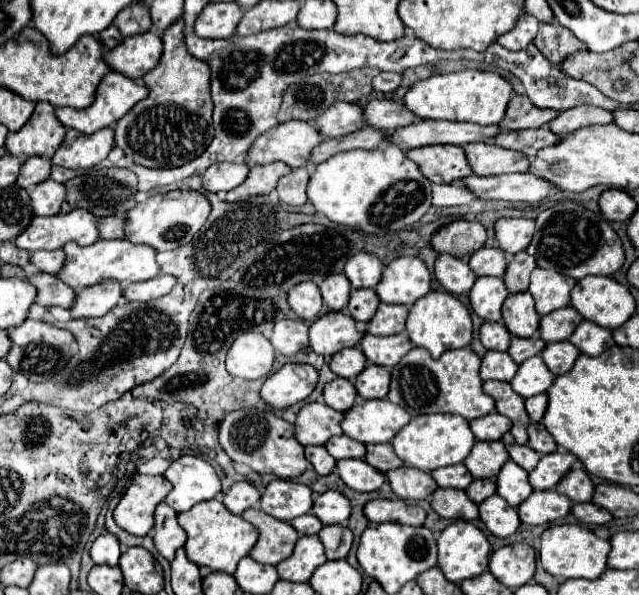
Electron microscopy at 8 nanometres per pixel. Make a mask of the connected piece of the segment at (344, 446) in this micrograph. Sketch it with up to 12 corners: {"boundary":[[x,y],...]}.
{"boundary":[[346,435],[330,437],[326,449],[334,459],[362,459],[366,447]]}

